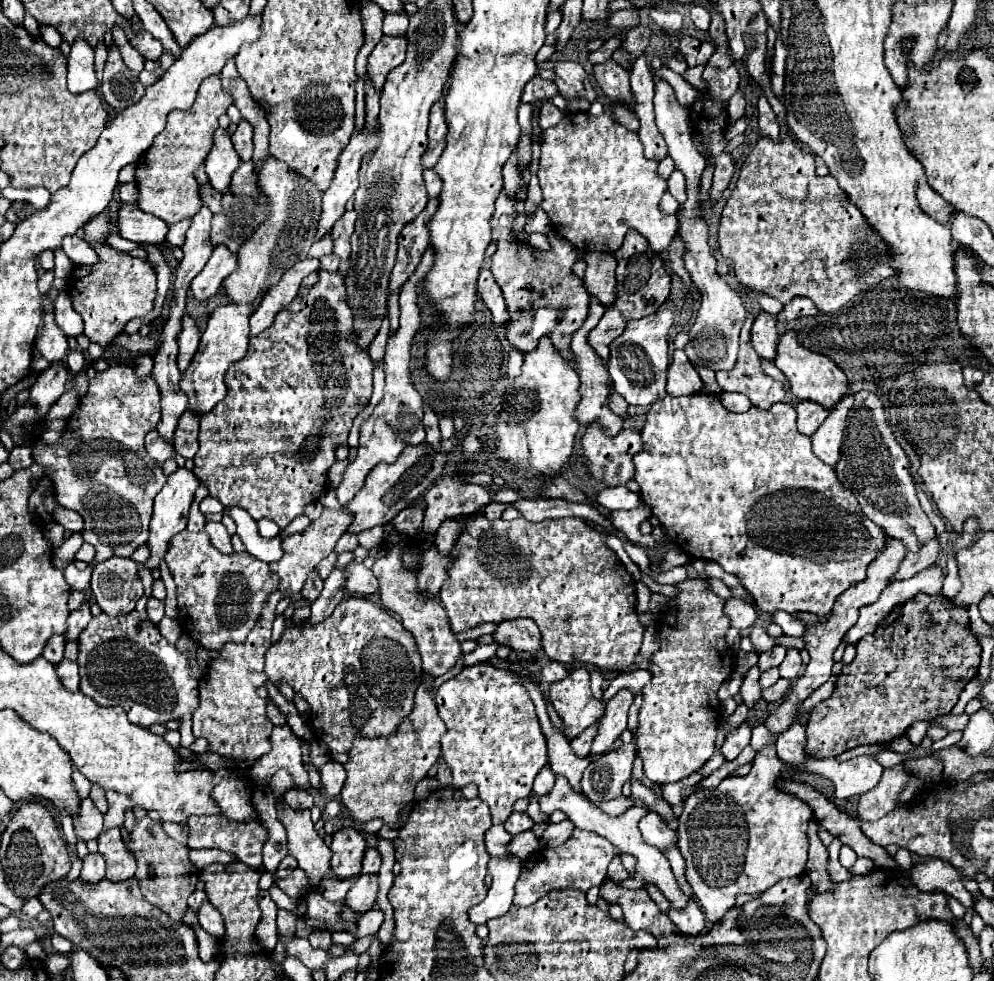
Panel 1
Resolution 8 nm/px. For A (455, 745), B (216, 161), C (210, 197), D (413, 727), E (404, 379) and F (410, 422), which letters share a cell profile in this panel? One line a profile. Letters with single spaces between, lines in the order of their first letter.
A
B
C
D
E F

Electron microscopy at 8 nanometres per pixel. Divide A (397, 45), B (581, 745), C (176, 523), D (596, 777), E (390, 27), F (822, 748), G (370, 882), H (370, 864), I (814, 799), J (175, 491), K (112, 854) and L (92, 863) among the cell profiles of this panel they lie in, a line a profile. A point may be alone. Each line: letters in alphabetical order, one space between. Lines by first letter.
A
B
C J
D
E
F
G
H
I
K
L

